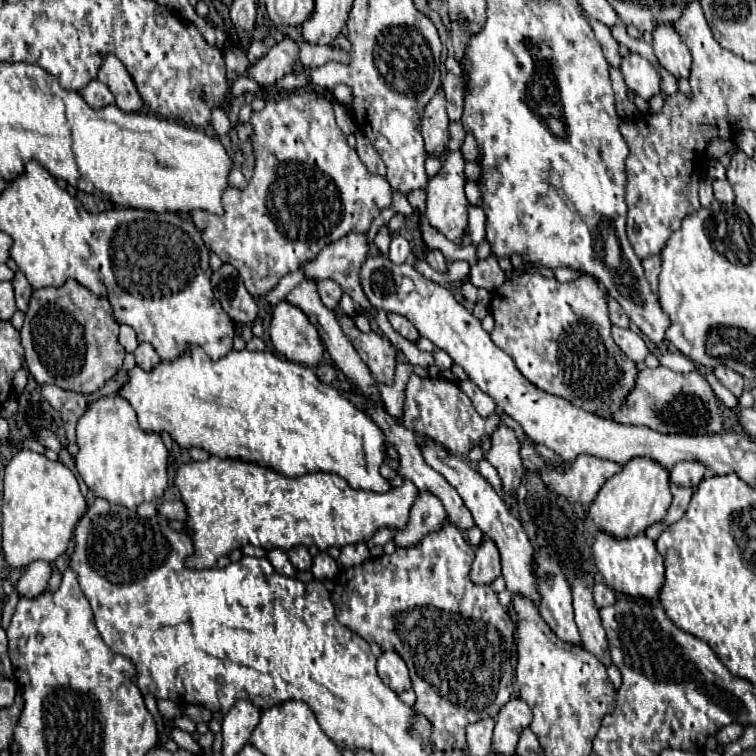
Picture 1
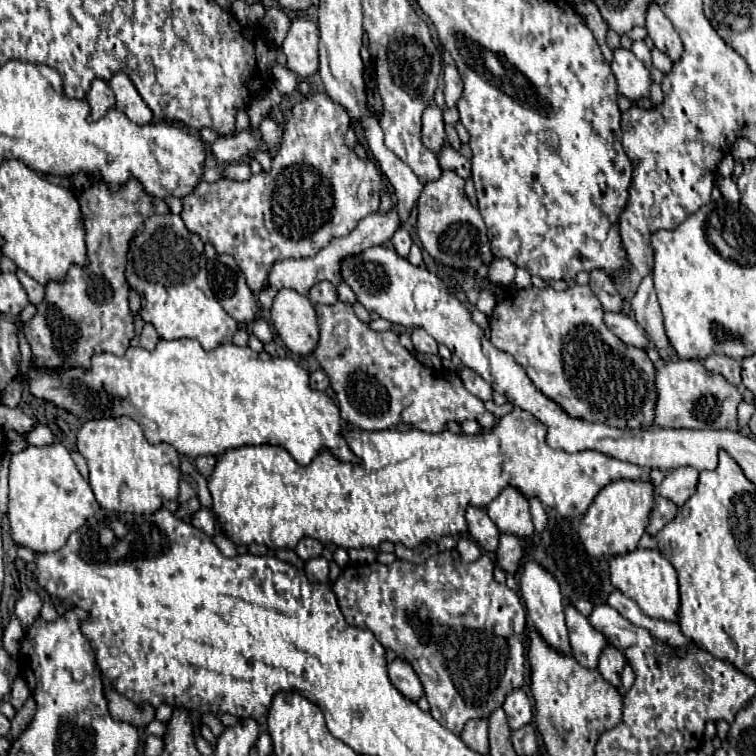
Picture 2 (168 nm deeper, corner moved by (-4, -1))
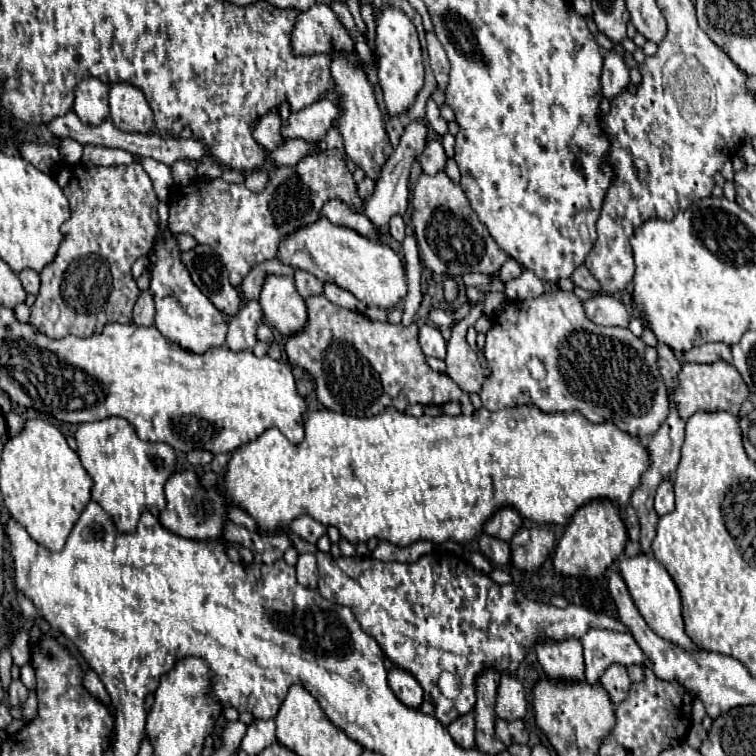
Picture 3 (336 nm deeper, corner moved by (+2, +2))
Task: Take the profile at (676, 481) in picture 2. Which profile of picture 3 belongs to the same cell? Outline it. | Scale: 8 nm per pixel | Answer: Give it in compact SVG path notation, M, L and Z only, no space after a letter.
M665 479L659 489L657 489L657 495L655 495L655 511L657 515L665 515L669 511L673 511L675 507L675 499L673 499L673 483L671 479Z

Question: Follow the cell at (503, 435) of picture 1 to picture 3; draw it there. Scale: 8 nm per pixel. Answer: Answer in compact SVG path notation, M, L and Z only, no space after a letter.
M501 507L497 509L489 519L487 523L483 525L483 531L497 537L497 539L503 539L503 541L509 541L515 531L519 531L523 525L523 519L519 515L517 509L513 507Z

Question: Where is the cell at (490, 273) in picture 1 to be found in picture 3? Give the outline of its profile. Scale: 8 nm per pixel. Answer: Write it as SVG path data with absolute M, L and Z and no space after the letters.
M507 259L505 263L503 263L503 267L501 267L501 271L499 271L499 279L501 281L509 281L509 279L513 279L513 277L519 277L519 273L521 273L521 267L519 267L519 263L513 263L513 259Z

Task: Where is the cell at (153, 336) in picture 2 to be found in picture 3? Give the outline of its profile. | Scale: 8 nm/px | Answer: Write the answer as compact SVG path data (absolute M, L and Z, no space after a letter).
M143 291L135 303L133 309L133 323L137 327L151 327L153 325L153 315L155 315L155 307L153 307L153 299L147 291Z

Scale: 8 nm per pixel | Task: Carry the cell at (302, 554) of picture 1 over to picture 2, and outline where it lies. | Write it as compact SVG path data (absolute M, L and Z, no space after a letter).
M301 538L301 542L297 544L295 552L299 554L301 560L309 560L313 556L321 556L323 544L319 540L315 540L315 538Z

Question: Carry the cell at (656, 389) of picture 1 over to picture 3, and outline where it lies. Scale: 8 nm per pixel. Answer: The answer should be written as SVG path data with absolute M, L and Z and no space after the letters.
M683 363L679 375L677 375L677 387L669 395L669 399L675 403L677 413L681 419L689 419L691 415L705 411L705 413L717 413L717 411L727 411L737 415L741 403L747 399L749 389L745 387L745 381L737 373L737 369L729 363L711 363L711 365L701 365L701 363Z

